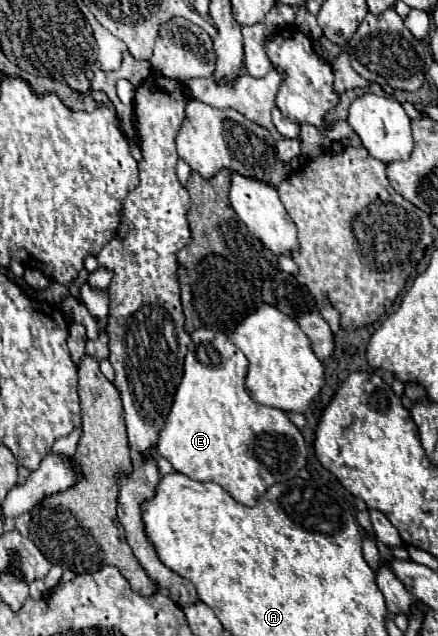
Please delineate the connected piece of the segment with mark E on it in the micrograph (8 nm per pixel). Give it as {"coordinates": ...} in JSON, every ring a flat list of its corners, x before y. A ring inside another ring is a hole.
{"coordinates":[[196,329,190,333,190,345,184,359,184,375,174,393,170,413,158,435,158,453,166,457,172,467,188,475,194,481,214,481,222,485,242,505,254,505,256,499,274,483,288,481,298,475,306,465,306,445,294,423,286,417,282,409,274,409,256,403,246,387,244,377,248,369,246,355,228,341,224,333,212,329]]}

